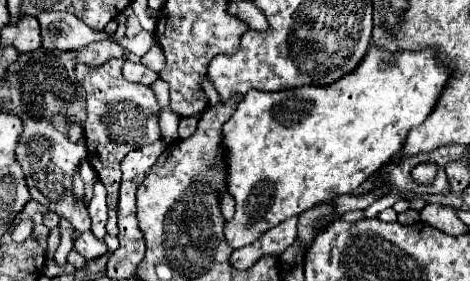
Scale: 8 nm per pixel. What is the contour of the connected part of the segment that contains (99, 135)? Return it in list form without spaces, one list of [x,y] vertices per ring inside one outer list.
[[[113,59],[113,63],[105,63],[101,67],[75,65],[75,77],[85,89],[87,101],[87,119],[83,123],[85,145],[89,151],[89,163],[97,171],[99,181],[107,187],[107,233],[117,235],[117,201],[119,201],[119,163],[123,157],[141,145],[155,143],[161,139],[159,127],[159,103],[151,87],[129,83],[121,75],[123,59]]]

